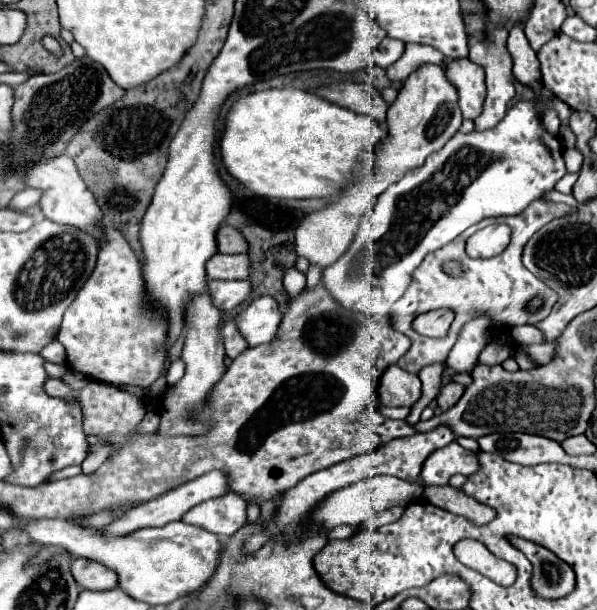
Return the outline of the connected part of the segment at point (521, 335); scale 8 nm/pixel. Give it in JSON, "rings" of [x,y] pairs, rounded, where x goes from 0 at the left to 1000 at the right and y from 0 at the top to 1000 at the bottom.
{"rings":[[[868,534],[858,541],[858,554],[864,564],[908,564],[911,548],[898,534]]]}

